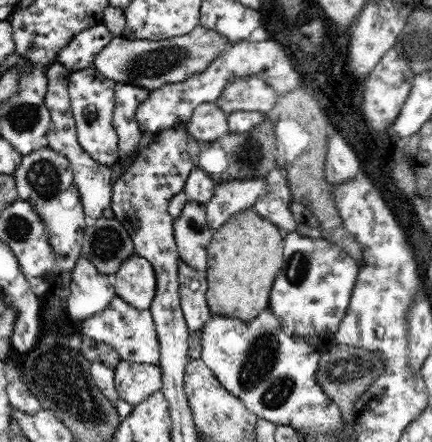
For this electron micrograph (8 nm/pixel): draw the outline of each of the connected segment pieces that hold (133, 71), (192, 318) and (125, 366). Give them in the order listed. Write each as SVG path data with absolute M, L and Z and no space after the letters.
M201 24L188 34L164 40L128 40L115 36L112 42L106 44L102 52L95 56L94 67L101 75L116 83L142 86L151 91L163 84L182 82L195 73L204 72L212 60L220 56L228 46L229 40Z
M180 259L179 264L180 307L190 331L200 331L208 320L212 320L212 311L208 305L207 284L203 272L196 270Z
M122 360L114 366L114 385L120 399L133 406L140 404L163 387L162 368L160 365Z

